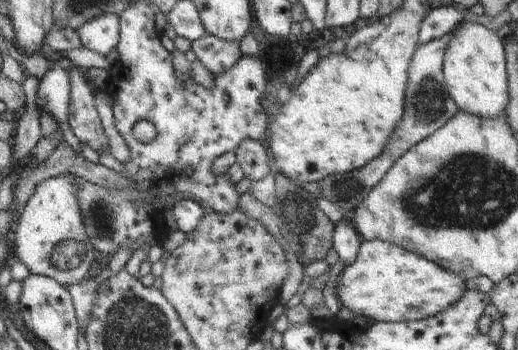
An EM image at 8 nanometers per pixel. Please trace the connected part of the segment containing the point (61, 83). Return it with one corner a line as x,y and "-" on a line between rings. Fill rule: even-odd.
59,63
42,76
37,91
38,106
40,114
51,115
58,122
64,139
82,155
80,140
68,123
70,80
67,71
67,63

